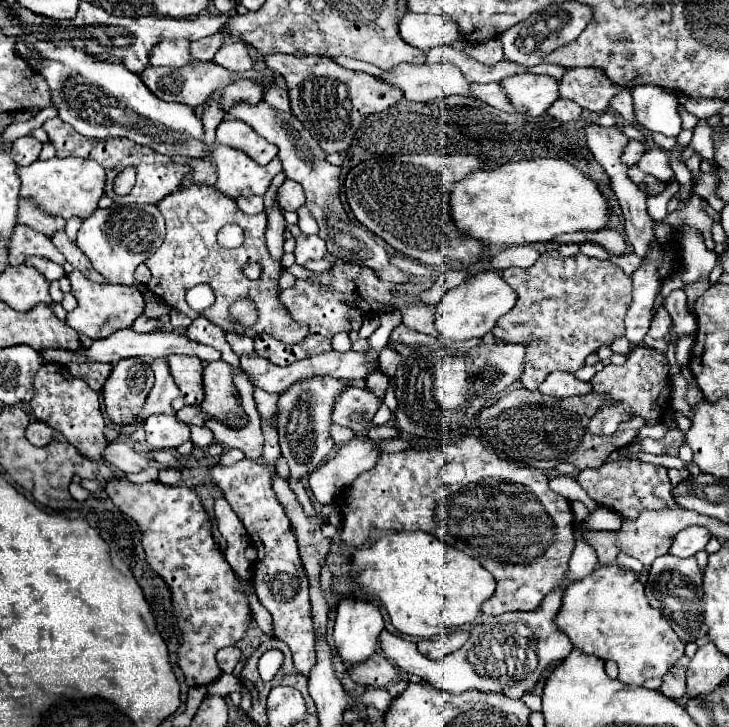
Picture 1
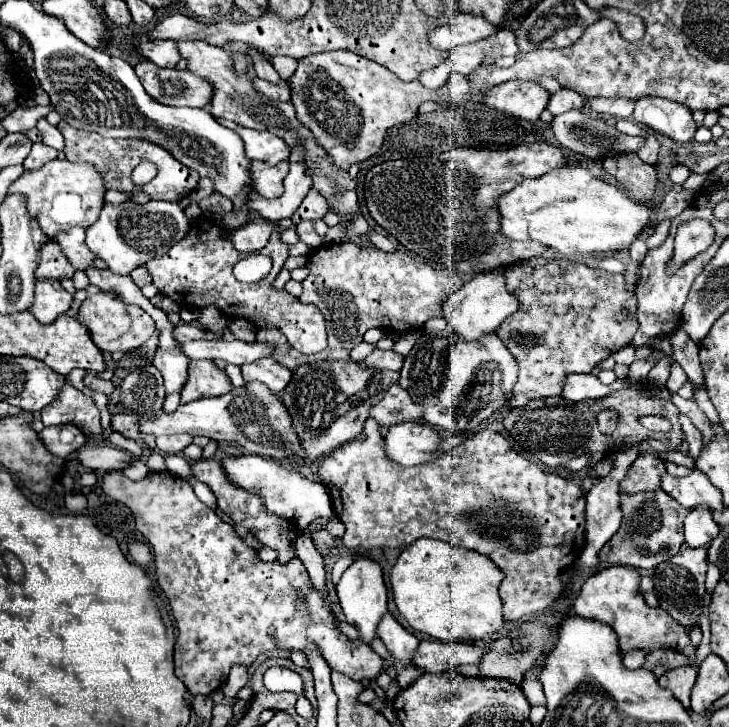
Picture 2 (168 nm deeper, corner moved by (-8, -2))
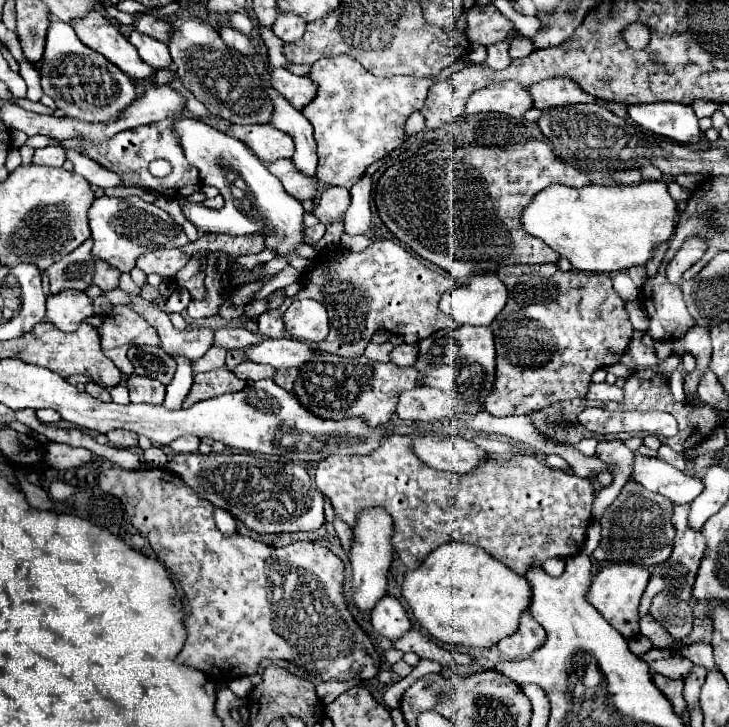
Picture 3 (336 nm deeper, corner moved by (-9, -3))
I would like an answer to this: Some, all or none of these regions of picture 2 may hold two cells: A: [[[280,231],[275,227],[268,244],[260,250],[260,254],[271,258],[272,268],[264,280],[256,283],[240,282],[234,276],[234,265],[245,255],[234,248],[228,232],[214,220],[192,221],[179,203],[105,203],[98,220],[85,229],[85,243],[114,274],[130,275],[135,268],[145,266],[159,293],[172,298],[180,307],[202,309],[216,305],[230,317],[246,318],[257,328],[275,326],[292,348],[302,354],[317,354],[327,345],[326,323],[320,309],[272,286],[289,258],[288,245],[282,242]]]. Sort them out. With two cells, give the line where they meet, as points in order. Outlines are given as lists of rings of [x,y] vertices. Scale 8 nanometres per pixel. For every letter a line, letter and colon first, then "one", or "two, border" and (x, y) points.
A: two, border (193, 221), (190, 229), (182, 239), (168, 251), (150, 258), (143, 265)

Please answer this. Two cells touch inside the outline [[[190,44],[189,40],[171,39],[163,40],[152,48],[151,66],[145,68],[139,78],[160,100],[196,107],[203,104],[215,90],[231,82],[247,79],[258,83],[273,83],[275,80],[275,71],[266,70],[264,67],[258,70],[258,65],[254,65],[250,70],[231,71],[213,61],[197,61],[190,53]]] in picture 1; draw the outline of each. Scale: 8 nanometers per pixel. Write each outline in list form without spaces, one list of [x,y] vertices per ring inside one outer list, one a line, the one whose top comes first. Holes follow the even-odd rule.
[[[185,39],[163,40],[152,48],[150,54],[151,65],[178,68],[196,63],[197,59],[190,53],[190,44],[191,41]]]
[[[196,61],[196,63],[178,68],[169,68],[169,66],[156,67],[151,65],[139,74],[139,78],[142,79],[146,87],[149,88],[155,96],[158,96],[160,100],[196,107],[203,104],[215,90],[234,81],[247,79],[258,83],[273,83],[275,80],[275,71],[266,70],[264,67],[261,67],[261,69],[262,70],[258,70],[258,65],[254,65],[250,70],[231,71],[215,64],[213,61]]]

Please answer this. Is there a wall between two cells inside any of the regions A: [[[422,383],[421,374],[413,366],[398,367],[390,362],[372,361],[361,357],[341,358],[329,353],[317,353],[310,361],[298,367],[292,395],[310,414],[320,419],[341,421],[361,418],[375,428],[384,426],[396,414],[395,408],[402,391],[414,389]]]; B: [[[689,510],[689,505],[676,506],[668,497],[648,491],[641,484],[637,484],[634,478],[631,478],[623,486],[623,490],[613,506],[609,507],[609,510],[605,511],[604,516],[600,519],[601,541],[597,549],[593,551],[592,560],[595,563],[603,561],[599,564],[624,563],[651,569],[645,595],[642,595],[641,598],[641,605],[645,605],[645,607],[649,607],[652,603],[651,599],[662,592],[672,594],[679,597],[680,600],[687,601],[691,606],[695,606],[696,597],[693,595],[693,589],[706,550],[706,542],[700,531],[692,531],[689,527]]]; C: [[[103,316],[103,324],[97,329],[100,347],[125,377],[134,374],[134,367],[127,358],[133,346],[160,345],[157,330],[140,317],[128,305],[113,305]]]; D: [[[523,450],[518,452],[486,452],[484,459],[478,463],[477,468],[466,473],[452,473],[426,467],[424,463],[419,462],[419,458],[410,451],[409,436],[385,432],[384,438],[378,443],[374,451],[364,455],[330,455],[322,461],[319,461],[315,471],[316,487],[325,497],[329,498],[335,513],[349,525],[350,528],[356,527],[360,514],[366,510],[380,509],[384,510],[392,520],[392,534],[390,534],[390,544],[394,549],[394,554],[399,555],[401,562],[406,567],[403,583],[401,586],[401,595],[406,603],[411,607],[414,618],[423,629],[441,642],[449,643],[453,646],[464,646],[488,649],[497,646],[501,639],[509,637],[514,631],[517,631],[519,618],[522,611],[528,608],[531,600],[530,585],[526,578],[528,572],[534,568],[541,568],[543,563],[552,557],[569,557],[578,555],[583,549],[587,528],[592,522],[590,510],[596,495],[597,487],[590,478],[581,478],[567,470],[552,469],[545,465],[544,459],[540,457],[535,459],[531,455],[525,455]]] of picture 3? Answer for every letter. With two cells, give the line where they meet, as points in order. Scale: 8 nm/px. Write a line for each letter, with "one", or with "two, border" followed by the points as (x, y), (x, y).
A: one
B: two, border (675, 505), (671, 517), (676, 529), (672, 553), (664, 561), (651, 569)
C: one
D: two, border (407, 570), (417, 566), (437, 546), (458, 540), (481, 546), (525, 577)

